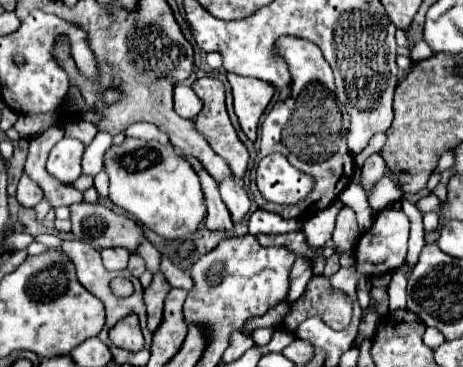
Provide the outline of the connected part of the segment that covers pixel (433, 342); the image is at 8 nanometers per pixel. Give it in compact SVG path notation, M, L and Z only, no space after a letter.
M426 328L426 332L424 332L424 342L426 342L430 348L438 348L438 346L444 342L444 336L442 336L436 328Z

